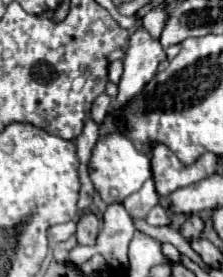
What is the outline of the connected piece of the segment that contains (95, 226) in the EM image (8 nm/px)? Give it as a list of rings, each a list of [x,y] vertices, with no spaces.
[[[83,214],[81,220],[77,222],[77,240],[79,244],[89,244],[93,246],[99,236],[99,222],[93,214]]]

